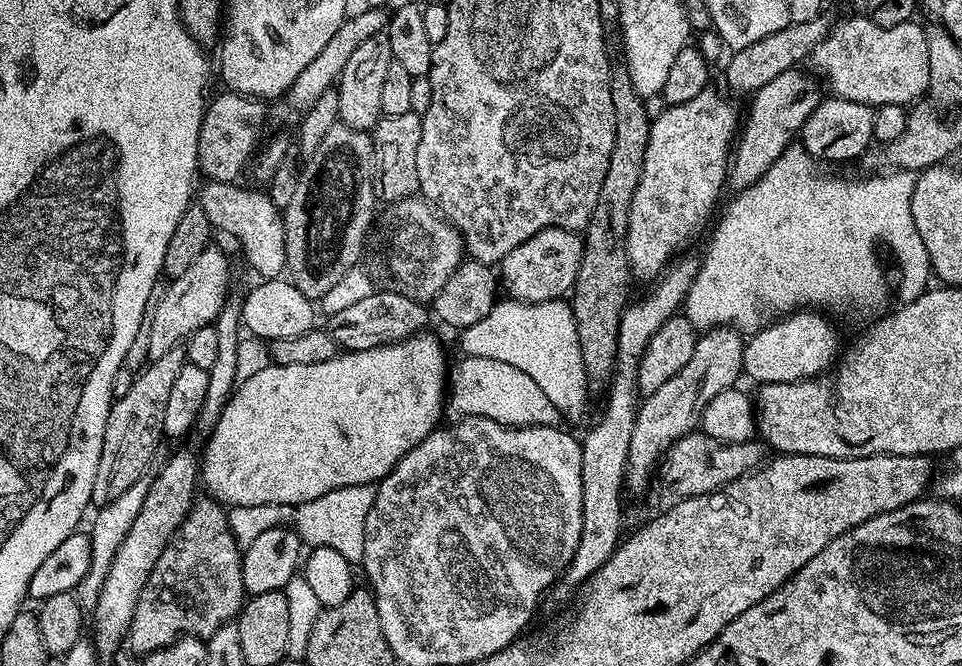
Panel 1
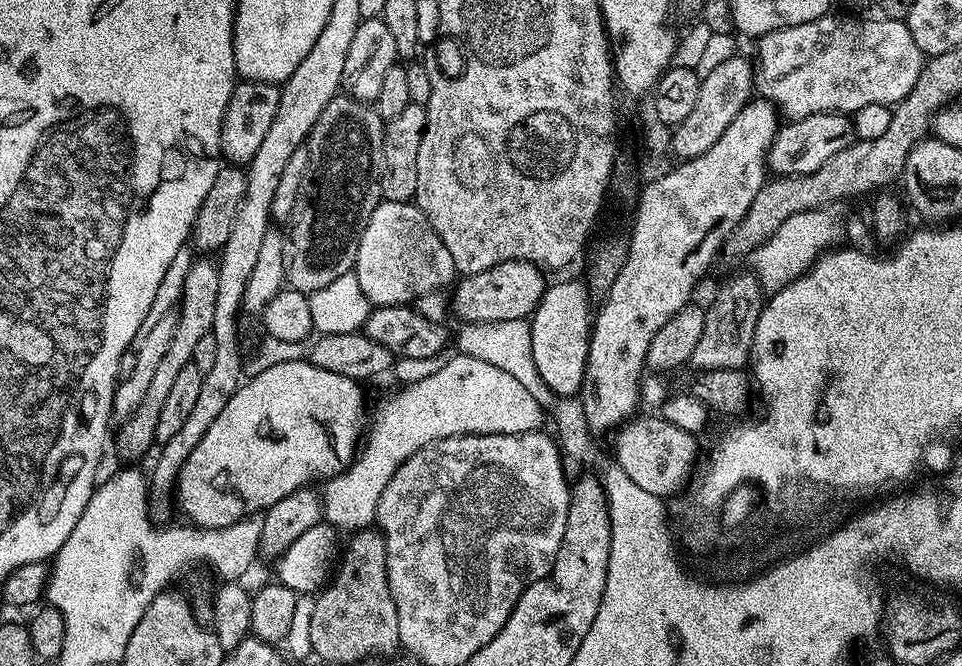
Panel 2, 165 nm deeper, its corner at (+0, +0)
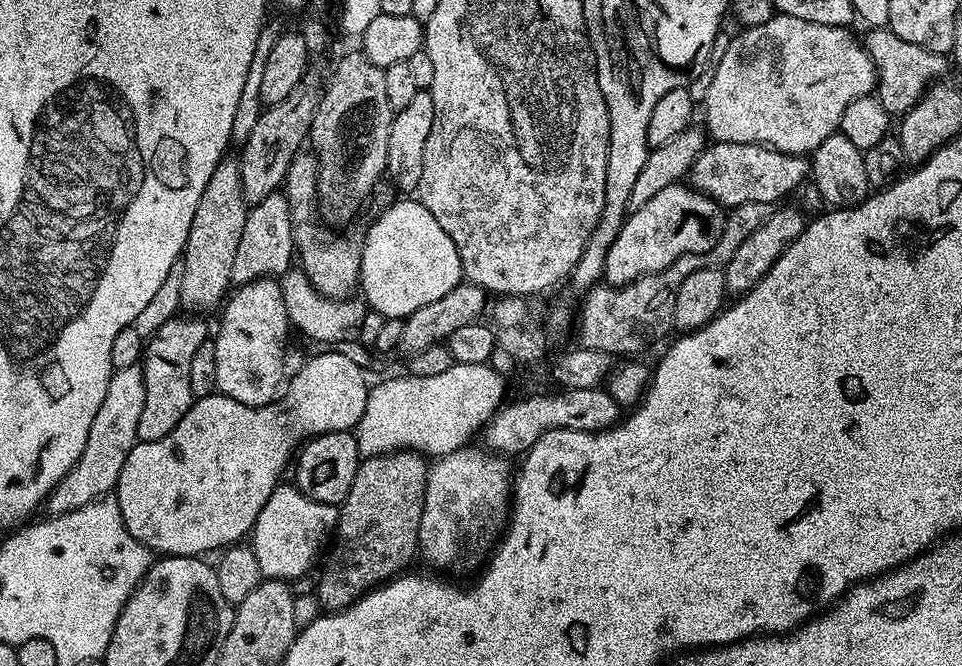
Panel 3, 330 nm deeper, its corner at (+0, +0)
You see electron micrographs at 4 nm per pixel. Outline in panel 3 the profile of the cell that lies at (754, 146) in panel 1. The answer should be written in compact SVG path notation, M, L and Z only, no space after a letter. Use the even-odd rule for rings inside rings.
M687 183L666 186L666 190L654 194L646 206L625 219L618 238L614 238L606 254L603 279L613 286L629 284L670 266L670 262L682 258L682 254L710 250L722 234L725 215L721 205Z

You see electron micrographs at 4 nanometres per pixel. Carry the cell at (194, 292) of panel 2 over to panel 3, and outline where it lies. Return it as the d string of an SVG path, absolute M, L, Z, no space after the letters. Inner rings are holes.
M225 158L210 174L202 198L198 198L198 210L194 210L194 222L190 222L190 234L182 253L185 262L181 286L180 308L192 314L208 314L211 308L219 309L233 287L232 271L234 254L242 238L242 226L246 226L249 205L243 194L240 165L235 159Z

